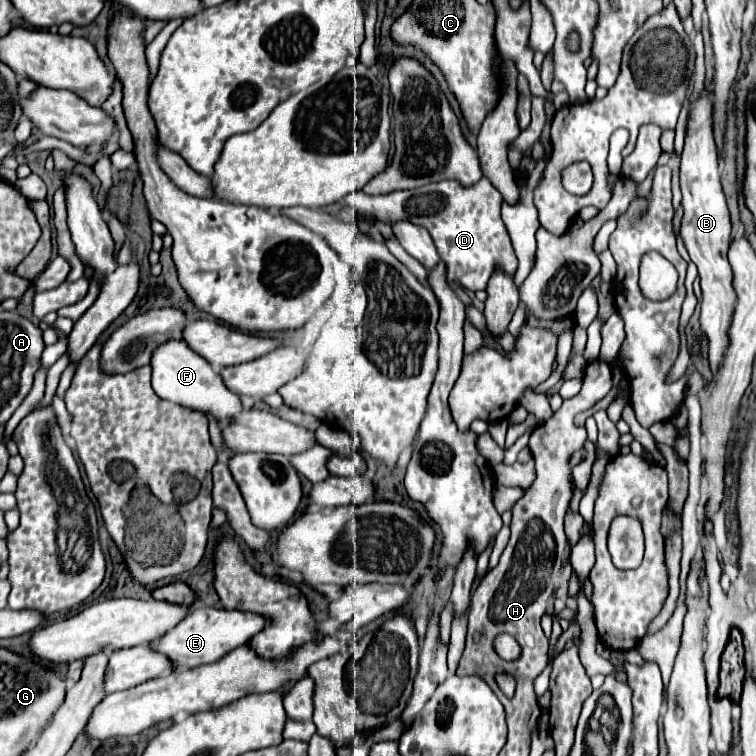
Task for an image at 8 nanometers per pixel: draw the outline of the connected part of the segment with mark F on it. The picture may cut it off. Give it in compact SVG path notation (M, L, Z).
M162 342L150 358L152 366L152 388L160 398L166 398L170 402L178 402L180 406L200 410L204 414L212 414L218 422L228 422L236 418L238 412L242 412L240 398L236 394L230 394L226 390L220 374L198 354L192 354L192 350L184 342Z

